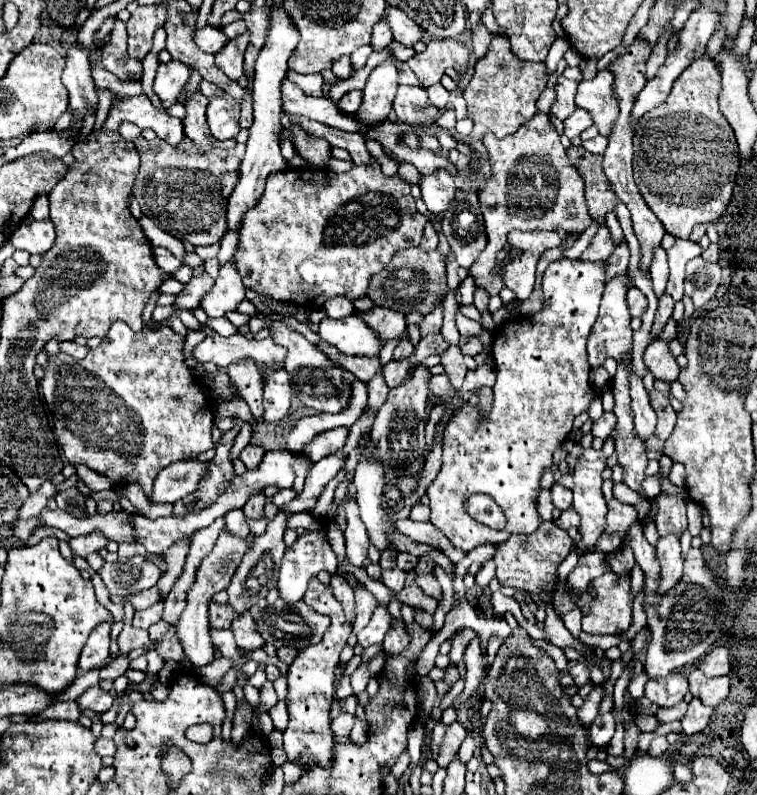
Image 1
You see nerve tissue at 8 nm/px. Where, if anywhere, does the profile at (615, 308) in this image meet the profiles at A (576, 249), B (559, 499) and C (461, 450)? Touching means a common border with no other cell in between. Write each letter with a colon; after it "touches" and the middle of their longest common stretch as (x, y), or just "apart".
A: apart
B: apart
C: touches (592, 325)

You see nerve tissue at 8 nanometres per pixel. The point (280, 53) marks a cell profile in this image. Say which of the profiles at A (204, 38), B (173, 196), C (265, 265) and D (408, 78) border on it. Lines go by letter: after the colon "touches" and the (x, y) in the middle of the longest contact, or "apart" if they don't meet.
A: apart
B: touches (233, 188)
C: touches (260, 195)
D: apart

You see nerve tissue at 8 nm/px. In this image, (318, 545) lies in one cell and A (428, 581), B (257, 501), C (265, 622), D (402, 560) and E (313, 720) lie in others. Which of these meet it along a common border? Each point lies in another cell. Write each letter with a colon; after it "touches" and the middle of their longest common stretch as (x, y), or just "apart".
A: apart
B: apart
C: touches (288, 603)
D: apart
E: touches (307, 586)

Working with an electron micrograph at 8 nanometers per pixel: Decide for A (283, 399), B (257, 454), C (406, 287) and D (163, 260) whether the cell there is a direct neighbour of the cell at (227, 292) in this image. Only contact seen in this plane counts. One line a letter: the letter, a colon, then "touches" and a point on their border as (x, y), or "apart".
A: apart
B: apart
C: apart
D: apart

